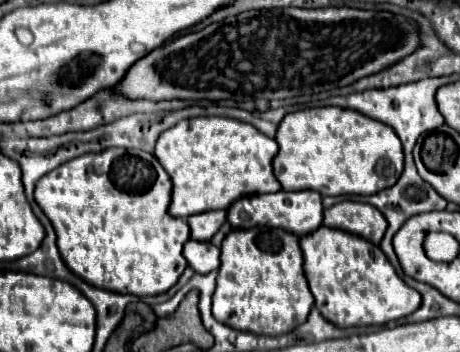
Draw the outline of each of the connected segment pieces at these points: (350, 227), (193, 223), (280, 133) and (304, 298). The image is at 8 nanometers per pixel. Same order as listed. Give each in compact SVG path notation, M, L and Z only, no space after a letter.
M343 200L331 206L329 210L325 210L323 224L329 228L339 228L339 230L357 234L373 244L379 244L387 230L385 216L381 216L377 208L373 208L371 204L353 202L353 200Z
M211 210L211 212L203 212L203 214L195 214L189 216L189 228L191 228L191 238L193 240L211 240L213 234L221 228L221 224L227 220L225 210Z
M321 106L287 114L275 136L279 154L273 160L283 190L313 188L321 196L375 194L397 182L403 172L403 146L399 136L383 122L355 110Z
M257 226L251 230L231 230L221 244L221 266L217 290L213 294L215 320L253 334L281 336L303 324L313 306L303 274L299 238L281 228Z

